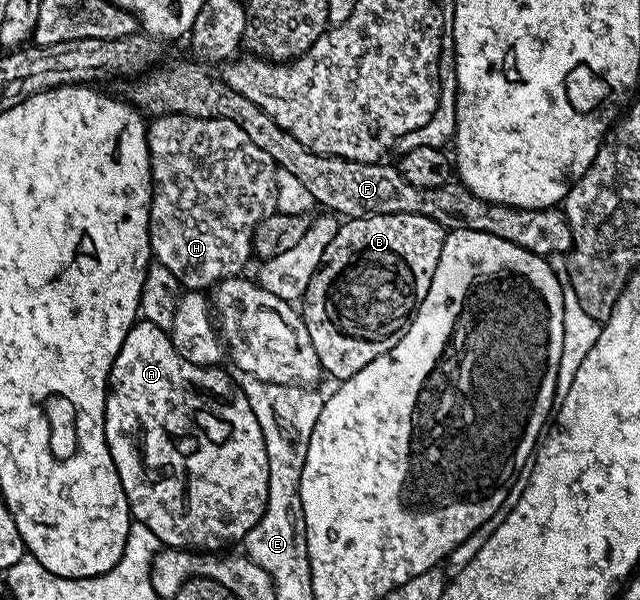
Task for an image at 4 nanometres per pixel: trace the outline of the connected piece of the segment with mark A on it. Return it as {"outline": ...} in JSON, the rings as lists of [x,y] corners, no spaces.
{"outline":[[[139,319],[128,330],[128,334],[124,338],[124,346],[120,346],[120,354],[116,354],[116,362],[112,362],[112,370],[110,371],[110,387],[106,394],[106,441],[108,442],[108,450],[112,454],[112,462],[116,462],[116,474],[120,474],[120,482],[124,486],[124,494],[128,498],[128,506],[130,507],[130,515],[135,521],[144,526],[148,526],[148,530],[152,530],[152,534],[156,534],[159,545],[168,548],[181,548],[183,550],[218,550],[221,544],[230,544],[233,540],[245,541],[249,537],[252,526],[256,526],[256,522],[260,522],[260,518],[266,509],[268,502],[268,450],[264,442],[264,434],[260,430],[260,422],[256,422],[256,416],[252,414],[252,406],[248,406],[248,398],[244,398],[241,387],[237,383],[230,381],[230,376],[218,366],[207,366],[205,364],[193,364],[188,362],[188,358],[184,358],[177,350],[174,349],[174,343],[170,341],[167,329],[158,328],[152,322]]]}

